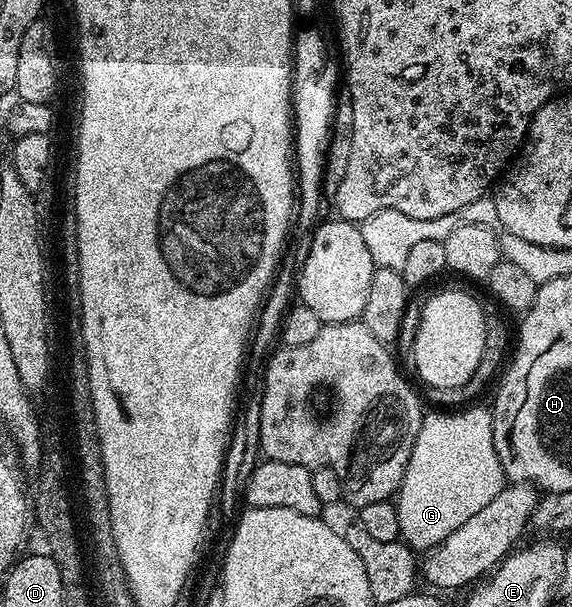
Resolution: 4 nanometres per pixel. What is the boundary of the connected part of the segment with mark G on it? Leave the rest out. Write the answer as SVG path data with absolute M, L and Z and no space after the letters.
M470 407L455 409L450 413L443 409L432 410L435 411L432 415L431 412L424 414L423 424L419 426L403 484L397 492L401 539L416 552L426 553L437 547L451 533L461 529L461 525L465 525L465 521L469 521L473 513L485 509L485 505L489 505L489 501L493 501L493 497L497 497L497 493L505 486L503 466L497 457L493 441L492 412L488 408L486 411L483 407Z

